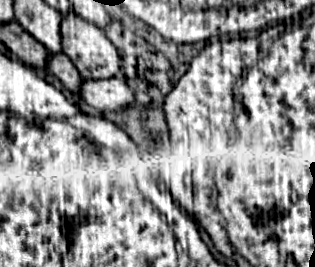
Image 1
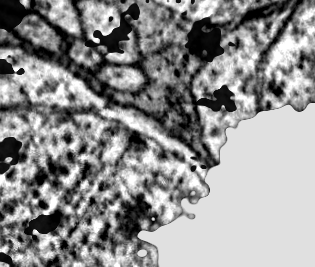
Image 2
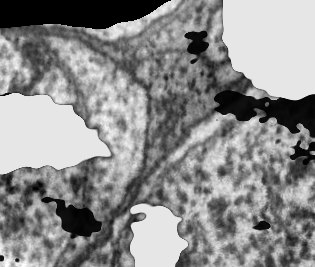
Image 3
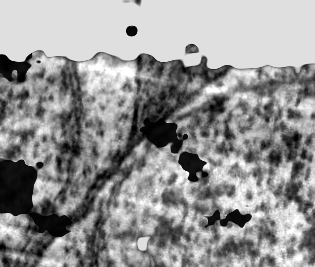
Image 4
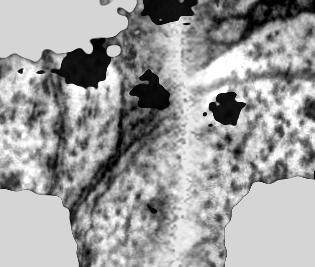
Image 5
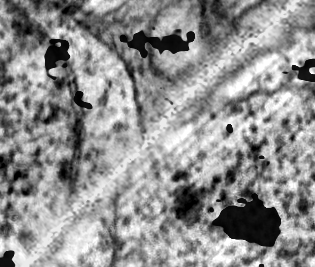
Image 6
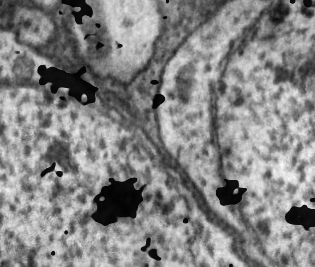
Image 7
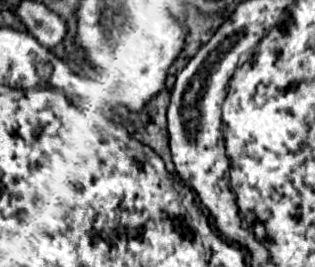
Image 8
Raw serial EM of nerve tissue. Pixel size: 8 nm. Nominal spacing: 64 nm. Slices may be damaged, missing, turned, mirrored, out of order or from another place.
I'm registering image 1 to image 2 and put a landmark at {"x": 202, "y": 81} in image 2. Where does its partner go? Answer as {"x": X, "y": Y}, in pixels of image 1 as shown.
{"x": 172, "y": 97}

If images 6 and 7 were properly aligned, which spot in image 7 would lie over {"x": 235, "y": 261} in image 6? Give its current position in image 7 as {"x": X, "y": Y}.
{"x": 69, "y": 257}

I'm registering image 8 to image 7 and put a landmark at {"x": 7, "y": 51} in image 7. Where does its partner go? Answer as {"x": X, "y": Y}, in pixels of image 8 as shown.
{"x": 25, "y": 55}

